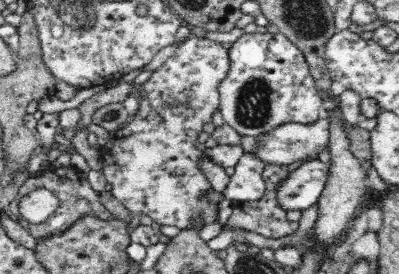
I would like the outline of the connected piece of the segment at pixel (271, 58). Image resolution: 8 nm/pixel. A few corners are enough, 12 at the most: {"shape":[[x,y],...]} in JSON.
{"shape":[[243,33],[218,87],[224,123],[263,135],[325,110],[303,52]]}

